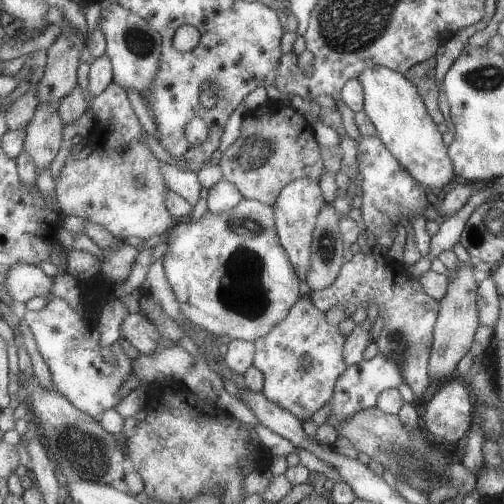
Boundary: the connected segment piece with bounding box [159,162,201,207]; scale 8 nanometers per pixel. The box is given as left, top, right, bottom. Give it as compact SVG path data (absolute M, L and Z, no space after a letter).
M159 162L159 172L166 189L176 192L189 206L195 206L201 192L196 173L179 169L166 162Z

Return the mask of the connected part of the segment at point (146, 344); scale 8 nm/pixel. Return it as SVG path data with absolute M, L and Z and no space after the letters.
M127 313L119 326L120 338L124 338L140 354L151 354L159 348L160 333L151 324L151 317L141 313Z

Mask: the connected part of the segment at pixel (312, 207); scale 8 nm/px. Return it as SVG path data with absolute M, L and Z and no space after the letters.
M307 178L289 182L287 186L283 186L283 190L279 191L279 196L273 202L274 227L279 242L291 266L293 266L293 270L295 270L297 280L301 282L305 280L305 272L307 272L309 262L311 262L310 242L312 230L315 226L317 212L319 212L323 202L319 186L316 182L311 182Z

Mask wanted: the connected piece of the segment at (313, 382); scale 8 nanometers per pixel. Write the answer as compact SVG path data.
M310 296L297 298L281 322L263 338L254 340L252 365L263 376L263 396L288 410L297 420L307 420L330 400L335 380L345 372L342 354L345 339L337 326L327 322L326 314L313 306Z

